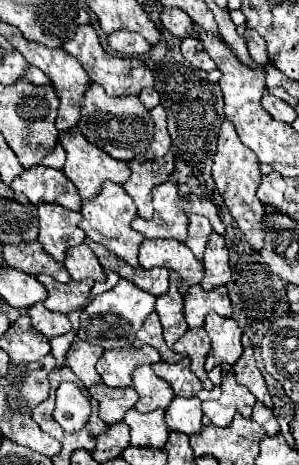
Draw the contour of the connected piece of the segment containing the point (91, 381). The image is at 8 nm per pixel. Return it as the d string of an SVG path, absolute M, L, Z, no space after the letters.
M76 338L66 354L66 360L68 360L68 366L70 370L82 380L82 384L86 388L102 382L100 380L100 374L96 370L96 362L100 360L100 356L104 354L102 348L96 348L80 338Z

